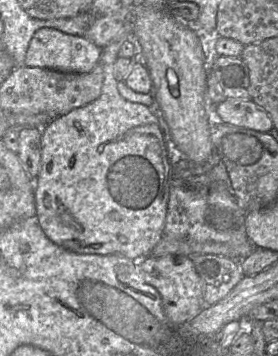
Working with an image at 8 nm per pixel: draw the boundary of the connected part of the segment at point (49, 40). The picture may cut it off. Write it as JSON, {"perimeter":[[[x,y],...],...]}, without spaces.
{"perimeter":[[[41,28],[29,43],[24,65],[60,72],[88,73],[99,63],[101,51],[85,37]]]}

